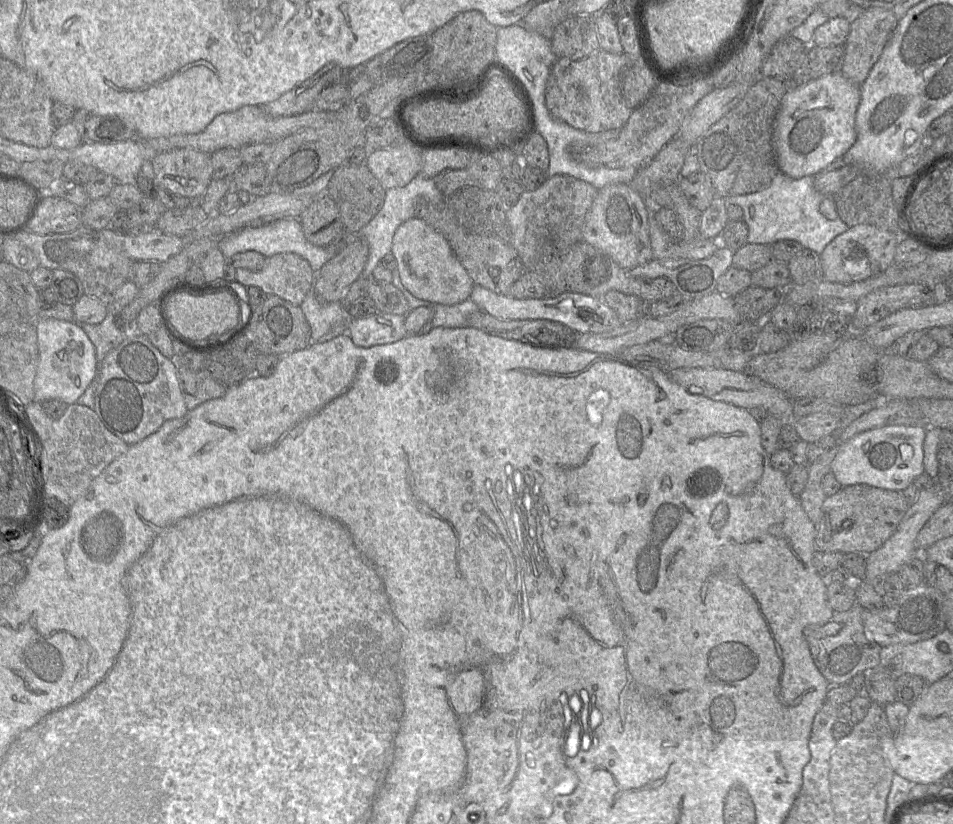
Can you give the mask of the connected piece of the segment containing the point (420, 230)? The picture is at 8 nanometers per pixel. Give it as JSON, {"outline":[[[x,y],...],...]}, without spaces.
{"outline":[[[414,217],[406,220],[396,229],[393,235],[391,253],[396,259],[402,284],[414,297],[442,305],[458,304],[470,297],[474,283],[466,269],[455,256],[445,237],[423,220]]]}

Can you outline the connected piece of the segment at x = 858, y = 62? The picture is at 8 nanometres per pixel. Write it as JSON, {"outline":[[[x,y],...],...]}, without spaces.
{"outline":[[[871,8],[863,10],[858,18],[850,19],[850,32],[844,43],[845,58],[841,73],[850,81],[861,85],[881,56],[897,27],[898,19],[891,9]]]}

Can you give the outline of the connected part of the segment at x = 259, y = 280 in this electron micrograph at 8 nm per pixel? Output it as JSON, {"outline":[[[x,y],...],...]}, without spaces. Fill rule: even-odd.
{"outline":[[[280,253],[266,257],[259,271],[235,268],[235,280],[248,288],[261,289],[266,295],[276,295],[300,306],[306,294],[313,290],[315,273],[309,263],[294,253]]]}

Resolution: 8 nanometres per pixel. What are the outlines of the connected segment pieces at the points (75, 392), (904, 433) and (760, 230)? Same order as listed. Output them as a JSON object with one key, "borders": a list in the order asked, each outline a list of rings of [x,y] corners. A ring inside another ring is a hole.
{"borders":[[[[37,318],[38,367],[34,380],[34,401],[59,399],[76,404],[78,398],[97,376],[95,347],[81,325],[75,321]]],[[[891,425],[866,430],[840,444],[831,472],[843,487],[867,484],[902,491],[924,472],[925,437],[926,428],[922,426]]],[[[779,173],[766,189],[725,200],[743,209],[743,221],[749,230],[747,243],[772,245],[779,240],[795,240],[820,255],[835,237],[849,229],[839,217],[828,220],[821,214],[819,206],[824,197],[814,187],[814,176],[795,179]]]]}

